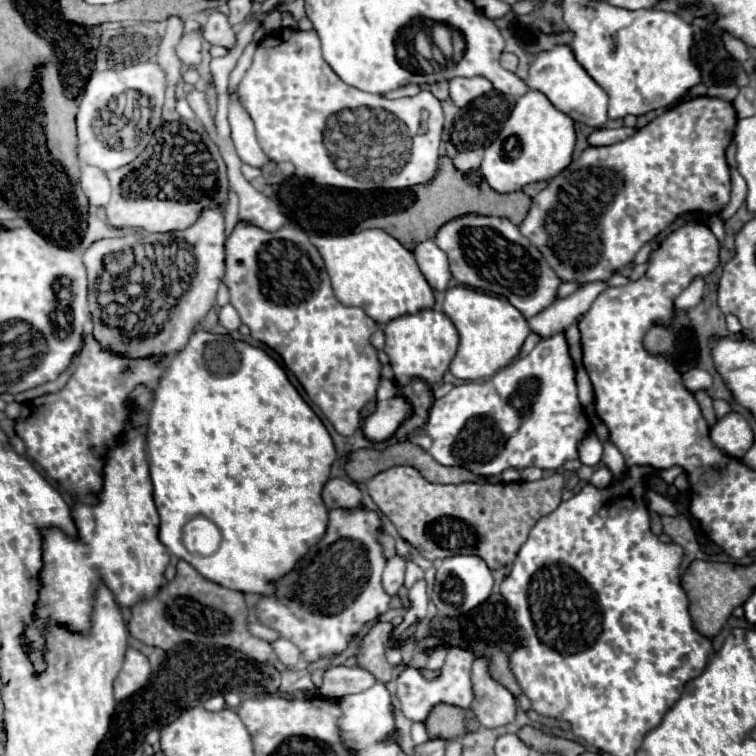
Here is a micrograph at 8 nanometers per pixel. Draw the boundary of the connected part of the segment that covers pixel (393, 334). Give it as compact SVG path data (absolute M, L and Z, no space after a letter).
M425 309L415 315L403 315L385 325L385 353L395 373L395 381L403 387L411 379L423 379L429 385L443 381L451 359L457 353L459 335L451 319L435 309Z

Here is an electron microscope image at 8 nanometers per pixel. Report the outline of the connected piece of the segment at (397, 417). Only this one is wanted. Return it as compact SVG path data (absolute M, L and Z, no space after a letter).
M391 379L381 381L376 399L377 409L367 417L363 433L371 441L385 441L397 431L399 421L407 419L407 399L397 395L397 383Z

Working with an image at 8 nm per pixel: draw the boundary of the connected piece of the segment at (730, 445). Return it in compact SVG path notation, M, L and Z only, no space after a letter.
M737 411L717 419L717 423L711 427L711 439L723 453L735 459L741 459L755 441L751 425Z

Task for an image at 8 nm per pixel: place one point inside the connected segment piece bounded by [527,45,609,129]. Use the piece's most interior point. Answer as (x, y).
(556, 73)

